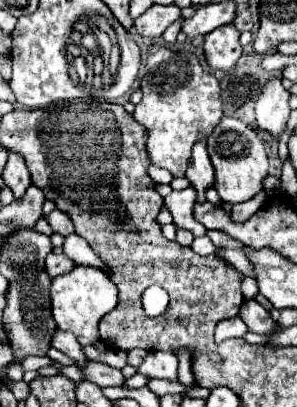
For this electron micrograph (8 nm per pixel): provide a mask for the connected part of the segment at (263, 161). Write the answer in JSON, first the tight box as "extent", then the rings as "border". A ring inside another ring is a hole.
{"extent":[208,117,268,203],"border":[[[222,117],[220,125],[208,137],[208,155],[216,171],[216,191],[224,203],[242,203],[252,199],[264,189],[264,177],[268,177],[268,155],[256,135],[256,131],[232,117]]]}

